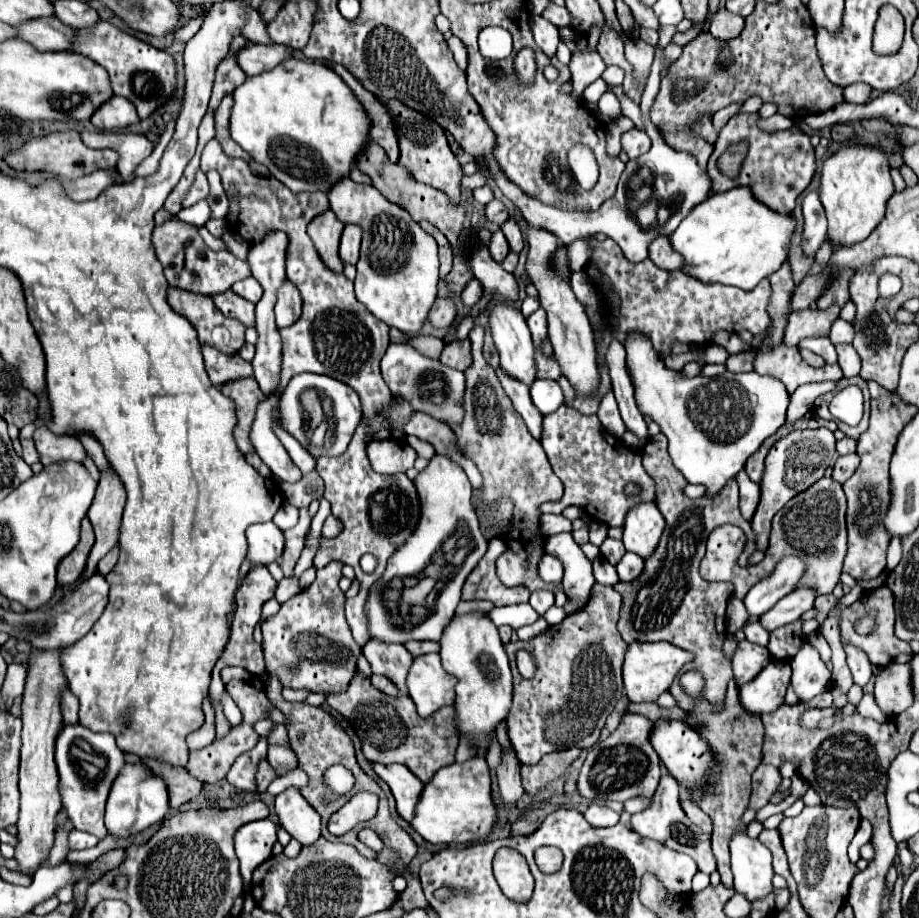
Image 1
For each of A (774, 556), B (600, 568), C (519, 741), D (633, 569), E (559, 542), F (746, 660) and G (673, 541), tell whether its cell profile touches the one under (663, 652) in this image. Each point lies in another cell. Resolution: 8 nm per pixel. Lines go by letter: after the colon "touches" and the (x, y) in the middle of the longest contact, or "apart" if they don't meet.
A: apart
B: apart
C: touches (621, 669)
D: apart
E: apart
F: apart
G: touches (672, 645)

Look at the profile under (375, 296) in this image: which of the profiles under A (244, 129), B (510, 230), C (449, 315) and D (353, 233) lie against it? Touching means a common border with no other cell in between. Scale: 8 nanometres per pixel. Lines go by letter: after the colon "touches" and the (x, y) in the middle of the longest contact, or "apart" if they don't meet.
A: touches (336, 182)
B: apart
C: touches (430, 310)
D: touches (361, 230)

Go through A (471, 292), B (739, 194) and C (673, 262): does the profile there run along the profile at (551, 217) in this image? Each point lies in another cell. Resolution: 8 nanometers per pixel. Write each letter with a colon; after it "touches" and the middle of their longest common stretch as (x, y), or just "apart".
A: apart
B: touches (689, 211)
C: touches (651, 241)

